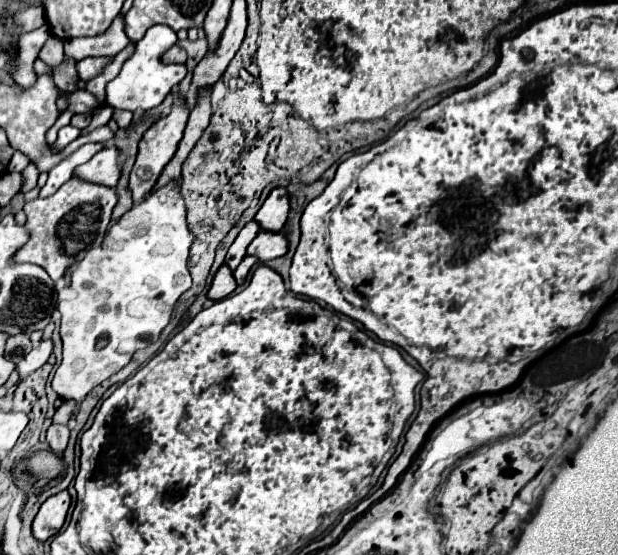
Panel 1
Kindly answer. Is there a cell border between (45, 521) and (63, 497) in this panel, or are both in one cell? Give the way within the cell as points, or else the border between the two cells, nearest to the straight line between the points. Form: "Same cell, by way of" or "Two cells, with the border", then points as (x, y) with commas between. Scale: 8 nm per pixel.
Same cell, by way of (59, 499)

